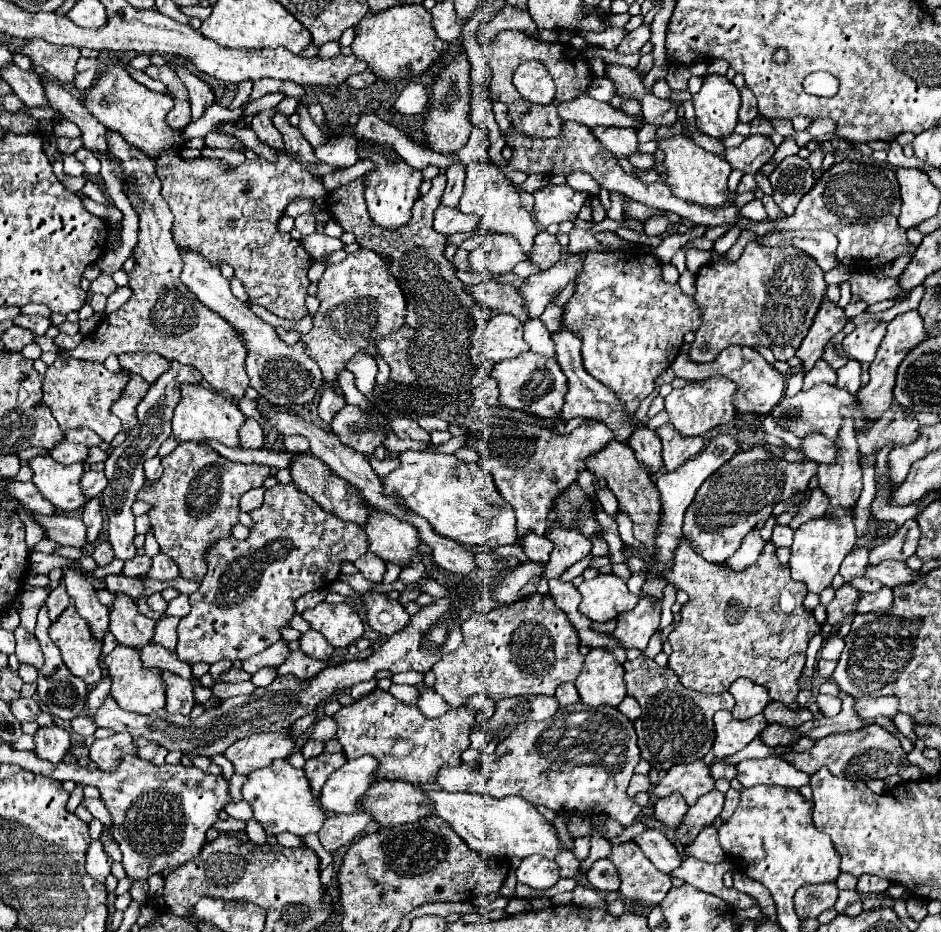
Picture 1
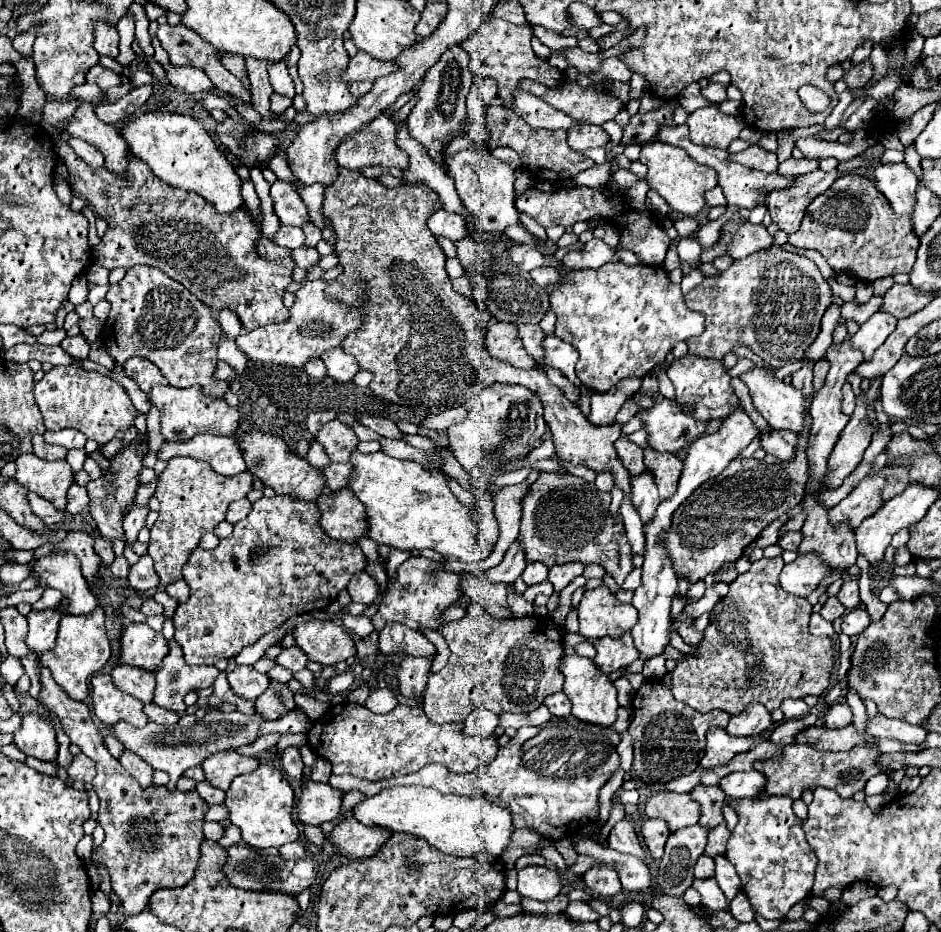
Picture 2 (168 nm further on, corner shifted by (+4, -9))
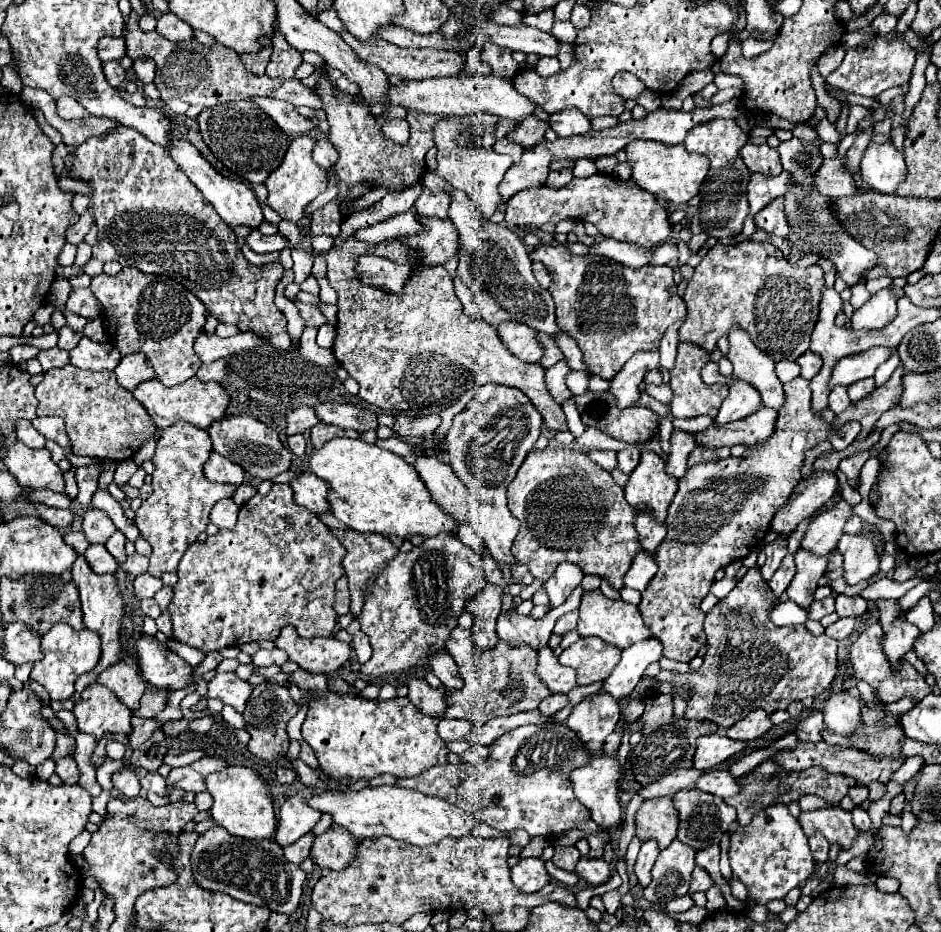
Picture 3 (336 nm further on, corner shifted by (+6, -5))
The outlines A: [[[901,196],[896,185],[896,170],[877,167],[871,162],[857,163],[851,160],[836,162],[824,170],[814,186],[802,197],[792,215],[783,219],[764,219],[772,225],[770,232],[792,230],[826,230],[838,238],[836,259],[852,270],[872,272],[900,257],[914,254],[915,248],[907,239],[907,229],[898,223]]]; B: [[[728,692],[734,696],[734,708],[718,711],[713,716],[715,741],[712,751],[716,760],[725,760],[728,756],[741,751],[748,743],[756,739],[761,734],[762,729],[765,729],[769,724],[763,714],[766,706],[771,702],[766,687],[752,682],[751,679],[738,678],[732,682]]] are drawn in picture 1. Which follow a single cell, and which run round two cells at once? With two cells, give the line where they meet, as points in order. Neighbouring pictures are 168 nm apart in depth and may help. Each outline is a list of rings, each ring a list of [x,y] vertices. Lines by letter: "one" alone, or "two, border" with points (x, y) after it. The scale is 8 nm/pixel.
A: one
B: two, border (731, 710), (731, 714), (739, 719), (750, 718), (759, 712), (762, 713)

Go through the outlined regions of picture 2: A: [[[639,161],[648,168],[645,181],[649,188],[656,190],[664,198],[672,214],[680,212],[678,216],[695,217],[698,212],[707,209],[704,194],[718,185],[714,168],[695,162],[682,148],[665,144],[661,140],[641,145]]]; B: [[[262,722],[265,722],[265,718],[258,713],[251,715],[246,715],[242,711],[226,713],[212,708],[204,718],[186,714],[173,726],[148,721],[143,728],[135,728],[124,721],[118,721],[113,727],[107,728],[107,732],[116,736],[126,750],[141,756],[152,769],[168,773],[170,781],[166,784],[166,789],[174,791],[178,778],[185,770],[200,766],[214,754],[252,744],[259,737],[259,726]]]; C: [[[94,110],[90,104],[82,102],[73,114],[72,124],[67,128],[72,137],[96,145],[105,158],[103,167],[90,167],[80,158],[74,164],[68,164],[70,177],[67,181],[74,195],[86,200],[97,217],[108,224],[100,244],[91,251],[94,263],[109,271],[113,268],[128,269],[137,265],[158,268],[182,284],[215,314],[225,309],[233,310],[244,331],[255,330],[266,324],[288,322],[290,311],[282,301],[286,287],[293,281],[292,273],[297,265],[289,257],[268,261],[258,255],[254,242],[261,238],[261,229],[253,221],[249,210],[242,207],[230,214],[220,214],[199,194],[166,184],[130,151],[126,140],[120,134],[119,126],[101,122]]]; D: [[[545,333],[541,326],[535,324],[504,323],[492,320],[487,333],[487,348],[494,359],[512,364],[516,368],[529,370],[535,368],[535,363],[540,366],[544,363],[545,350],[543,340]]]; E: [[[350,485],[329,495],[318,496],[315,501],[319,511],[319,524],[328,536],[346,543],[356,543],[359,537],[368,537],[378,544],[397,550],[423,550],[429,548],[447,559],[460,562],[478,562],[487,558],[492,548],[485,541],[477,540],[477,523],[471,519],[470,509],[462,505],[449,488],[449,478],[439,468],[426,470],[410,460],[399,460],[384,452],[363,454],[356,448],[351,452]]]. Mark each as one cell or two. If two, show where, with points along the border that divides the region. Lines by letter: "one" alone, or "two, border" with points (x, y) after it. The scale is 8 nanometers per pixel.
A: one
B: one
C: two, border (128, 148), (126, 150), (126, 168), (123, 172), (112, 171), (104, 165)
D: two, border (517, 325), (522, 346), (535, 362)
E: two, border (347, 488), (355, 495), (364, 509), (365, 535)

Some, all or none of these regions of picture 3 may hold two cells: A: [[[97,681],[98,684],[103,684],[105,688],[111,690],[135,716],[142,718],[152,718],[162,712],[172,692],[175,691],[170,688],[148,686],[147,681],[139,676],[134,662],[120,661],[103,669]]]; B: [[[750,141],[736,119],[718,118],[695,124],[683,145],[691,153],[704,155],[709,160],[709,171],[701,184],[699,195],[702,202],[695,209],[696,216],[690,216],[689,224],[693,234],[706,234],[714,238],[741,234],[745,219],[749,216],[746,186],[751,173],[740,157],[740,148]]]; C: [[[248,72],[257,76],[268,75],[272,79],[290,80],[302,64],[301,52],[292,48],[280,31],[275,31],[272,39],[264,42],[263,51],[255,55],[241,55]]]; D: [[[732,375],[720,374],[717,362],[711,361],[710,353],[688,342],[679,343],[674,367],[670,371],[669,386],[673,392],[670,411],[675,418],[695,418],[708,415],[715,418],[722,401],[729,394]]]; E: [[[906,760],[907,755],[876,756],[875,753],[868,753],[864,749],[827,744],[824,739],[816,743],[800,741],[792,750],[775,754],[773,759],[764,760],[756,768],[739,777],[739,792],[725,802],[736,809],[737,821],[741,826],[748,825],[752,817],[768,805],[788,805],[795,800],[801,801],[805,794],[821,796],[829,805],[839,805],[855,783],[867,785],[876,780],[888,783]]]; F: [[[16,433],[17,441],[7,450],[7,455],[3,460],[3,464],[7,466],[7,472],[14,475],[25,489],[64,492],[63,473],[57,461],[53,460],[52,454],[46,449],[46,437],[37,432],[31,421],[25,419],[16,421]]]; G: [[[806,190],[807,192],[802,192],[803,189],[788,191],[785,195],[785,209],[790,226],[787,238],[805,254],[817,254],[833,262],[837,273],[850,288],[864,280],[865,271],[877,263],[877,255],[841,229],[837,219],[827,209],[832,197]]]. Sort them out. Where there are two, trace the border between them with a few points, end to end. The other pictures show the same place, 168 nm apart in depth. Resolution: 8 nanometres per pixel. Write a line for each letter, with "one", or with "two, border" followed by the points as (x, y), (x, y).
A: two, border (148, 686), (141, 696), (138, 708), (134, 714)
B: one
C: two, border (269, 40), (271, 52), (269, 60), (265, 65), (265, 74)
D: two, border (711, 361), (701, 369), (701, 378), (707, 383), (719, 382), (728, 385)
E: two, border (773, 758), (784, 768), (798, 770), (819, 765), (832, 773), (850, 775), (857, 782)
F: two, border (17, 441), (19, 440), (32, 448), (45, 447)
G: one

